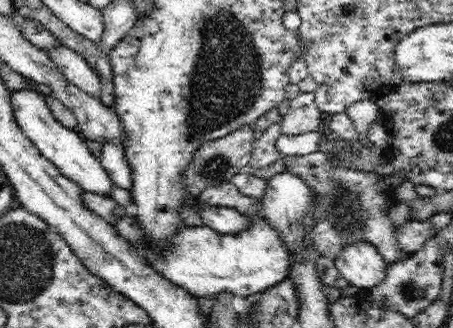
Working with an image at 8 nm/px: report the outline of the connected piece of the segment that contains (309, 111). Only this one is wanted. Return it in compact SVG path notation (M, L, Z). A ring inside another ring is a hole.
M300 92L289 102L289 109L279 122L281 134L299 135L321 130L325 114L318 108L313 92Z

